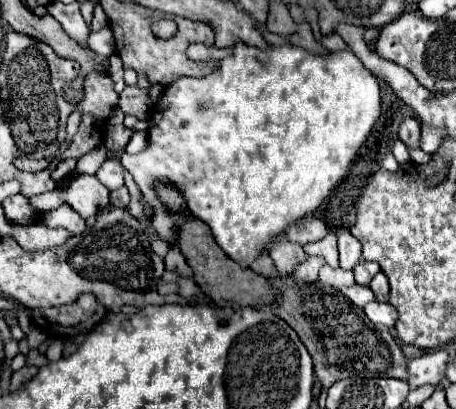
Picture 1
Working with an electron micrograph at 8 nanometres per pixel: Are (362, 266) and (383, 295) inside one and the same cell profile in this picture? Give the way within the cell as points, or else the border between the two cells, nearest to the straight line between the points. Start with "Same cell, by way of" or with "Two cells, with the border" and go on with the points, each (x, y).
Two cells, with the border (368, 286), (368, 284), (373, 280), (373, 277), (377, 273), (379, 273), (380, 270)

